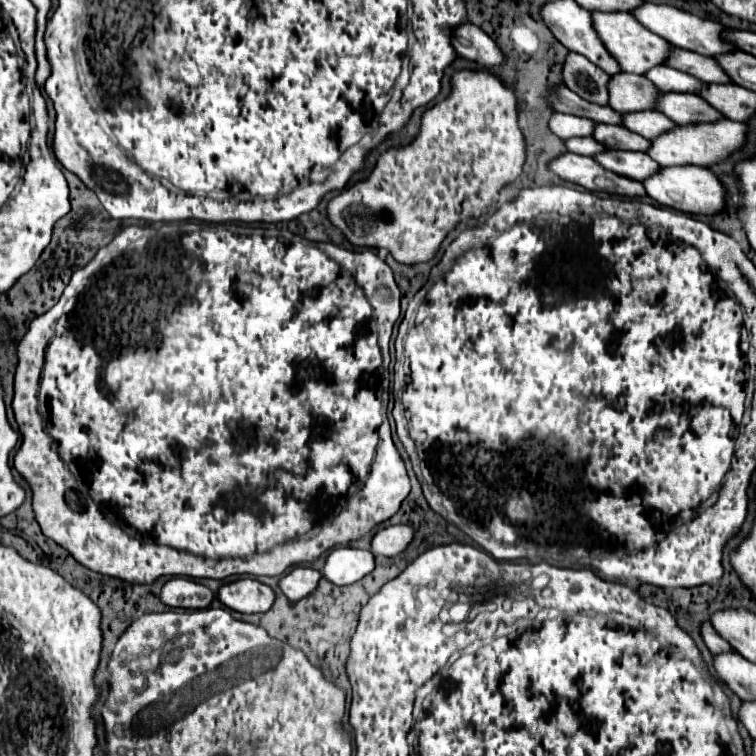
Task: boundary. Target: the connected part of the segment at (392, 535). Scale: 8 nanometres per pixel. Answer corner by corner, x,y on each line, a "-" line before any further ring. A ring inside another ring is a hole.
388,526
378,530
370,540
372,554
380,556
396,556
400,554
412,540
412,528
410,526

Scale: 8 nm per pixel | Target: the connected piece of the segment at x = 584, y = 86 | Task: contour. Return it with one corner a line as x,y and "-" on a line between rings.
570,52
568,58
564,60
564,70
562,70
562,80
564,84
576,92
580,98
604,106
608,102
608,92
606,84
610,76
596,68
588,58

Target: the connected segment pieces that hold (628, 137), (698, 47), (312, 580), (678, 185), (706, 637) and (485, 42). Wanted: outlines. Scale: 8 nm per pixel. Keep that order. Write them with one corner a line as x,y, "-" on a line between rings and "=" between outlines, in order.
596,124
592,136
604,148
612,148
612,150
640,150
640,152
644,152
650,144
650,140
642,138
640,134
630,132
628,128
624,128
620,124
=
644,2
644,4
640,4
638,8
630,10
630,14
632,14
644,28
648,28
650,32
662,36
662,38
668,40
670,44
680,46
680,48
686,48
686,50
700,52
702,56
716,56
716,54
724,54
724,52
736,50
732,44
728,44
728,42
724,42
724,40
720,38
720,32
722,32
724,28
722,28
718,22
692,16
690,12
682,12
682,10
678,10
678,8
664,6
664,4
660,6
660,4
=
296,566
292,572
288,572
286,576
280,578
278,586
284,592
284,596
288,596
288,600
294,602
294,600
300,600
300,598
308,596
310,592
314,592
320,578
322,578
322,574
314,568
=
666,166
644,178
644,188
650,198
686,214
716,214
724,208
724,188
718,178
700,166
=
702,622
700,632
702,632
704,644
708,646
708,650
710,650
712,654
716,654
716,652
730,652
730,650
732,650
732,648
728,648
728,644
724,642
724,638
714,632
714,628
712,628
710,622
=
462,24
460,30
454,32
452,42
456,52
462,58
478,62
482,66
494,68
506,62
506,56
502,56
502,50
498,48
498,44
482,28
474,24

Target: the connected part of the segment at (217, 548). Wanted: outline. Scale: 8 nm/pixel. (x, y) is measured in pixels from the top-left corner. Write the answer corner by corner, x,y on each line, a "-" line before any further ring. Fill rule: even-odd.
178,222
178,224
164,224
160,230
154,230
154,228
140,228
140,226
126,226
124,230
120,230
114,240
104,246
84,268
80,268
78,272
74,272
71,279
65,288
63,294
74,294
70,296
68,304
65,305
64,297
61,297
56,303
54,308
50,308
46,314
38,316
32,320
26,336
20,340
18,344
18,368
16,368
16,376
14,376
14,400
12,400
12,410
14,410
14,416
16,416
16,422
18,422
18,428
20,428
20,434
22,434
22,446
20,450
16,452
14,456
14,466
16,470
28,480
32,492
34,492
34,500
32,500
32,506
34,506
34,514
36,514
36,520
42,528
42,532
52,538
56,544
64,546
82,566
86,566
88,570
94,570
98,574
106,574
106,576
112,576
112,578
120,578
120,580
126,580
126,582
138,582
138,584
152,584
156,578
160,576
185,576
194,579
211,578
216,580
222,580
226,577
232,576
232,574
249,575
251,577
259,576
280,576
283,572
291,566
310,563
317,559
320,554
324,554
328,548
334,548
334,546
340,546
340,544
348,544
350,540
358,540
362,538
364,534
368,534
376,524
392,518
402,500
410,494
410,480
408,480
408,474
406,474
406,468
404,468
404,462
392,442
392,434
390,434
390,424
388,424
388,417
386,414
386,406
388,406
388,368
391,362
389,342
392,335
393,326
400,317
401,314
401,291
398,290
396,282
394,282
394,274
390,270
390,266
386,262
382,262
372,250
362,250
362,252
352,252
352,250
344,250
332,242
320,242
320,246
316,244
306,244
302,240
296,240
296,242
288,242
284,238
278,238
278,236
268,236
266,232
262,232
262,236
236,236
234,232
230,232
226,226
200,226
196,230
196,224
194,222
-
46,428
50,432
50,436
54,438
54,442
58,444
58,452
52,448
52,438
48,436
-
76,480
78,480
78,490
84,494
84,500
80,504
76,504
76,510
72,506
68,506
66,502
66,492
70,488
76,486
-
334,494
348,494
348,496
342,496
342,498
336,498
336,504
344,504
344,508
338,512
338,514
330,514
328,520
316,524
316,510
314,506
318,506
320,502
320,496
330,496
334,498
-
316,524
314,532
310,536
304,536
312,526

